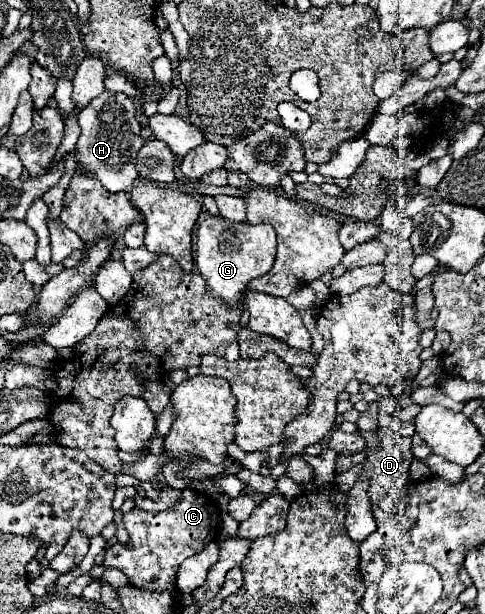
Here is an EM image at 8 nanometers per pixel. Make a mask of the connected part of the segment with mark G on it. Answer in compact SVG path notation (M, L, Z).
M216 215L204 219L198 225L196 241L198 241L196 265L200 275L208 283L208 291L216 297L222 297L230 307L238 303L240 293L246 289L248 281L266 275L274 265L276 233L272 225L234 223Z

